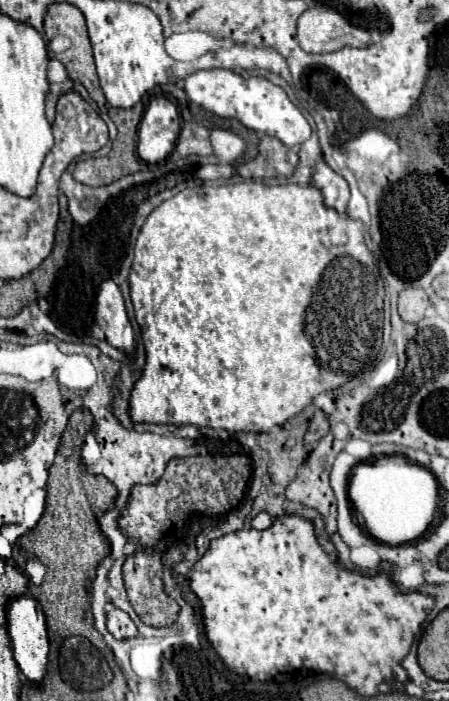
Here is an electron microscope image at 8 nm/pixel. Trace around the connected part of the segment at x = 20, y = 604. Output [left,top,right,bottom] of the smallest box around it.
[8,594,48,682]

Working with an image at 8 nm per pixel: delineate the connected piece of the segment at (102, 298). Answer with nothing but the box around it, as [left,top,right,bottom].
[96,280,134,352]

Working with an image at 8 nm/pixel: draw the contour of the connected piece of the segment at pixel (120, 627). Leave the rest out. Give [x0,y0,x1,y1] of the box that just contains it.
[106,608,136,640]

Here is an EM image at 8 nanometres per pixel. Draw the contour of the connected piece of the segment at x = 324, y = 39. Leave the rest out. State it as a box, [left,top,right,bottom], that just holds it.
[298,2,370,54]

